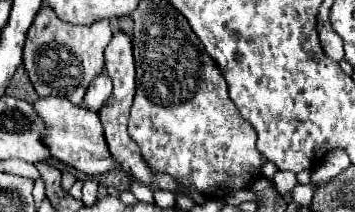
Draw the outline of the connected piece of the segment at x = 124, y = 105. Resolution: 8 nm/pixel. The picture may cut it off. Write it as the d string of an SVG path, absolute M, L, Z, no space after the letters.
M117 31L111 39L111 43L105 49L105 69L109 73L109 77L113 79L113 93L111 99L101 107L99 111L99 119L103 125L103 135L107 139L107 147L111 151L111 157L115 159L115 163L119 165L119 169L123 173L127 173L133 181L147 185L151 189L163 189L163 191L171 191L171 193L181 193L179 183L175 183L175 179L171 179L171 175L155 175L151 171L151 167L147 167L139 145L135 141L131 141L131 137L127 135L127 119L129 119L129 109L133 103L133 95L135 95L135 61L133 61L133 47L131 47L131 37Z

